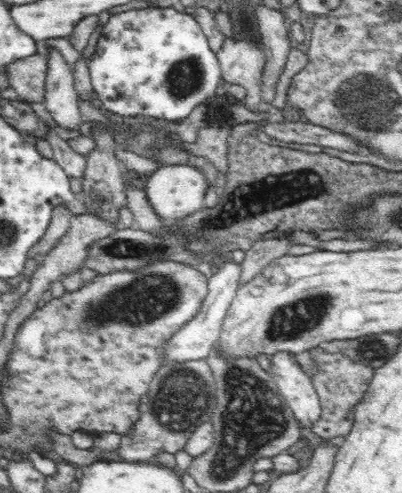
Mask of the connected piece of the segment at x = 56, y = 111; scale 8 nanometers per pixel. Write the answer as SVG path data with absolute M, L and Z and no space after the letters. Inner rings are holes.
M50 48L53 53L48 59L48 80L46 80L46 108L50 112L54 122L64 128L64 130L72 130L72 132L80 132L82 126L82 112L78 105L78 91L74 85L74 76L72 75L74 67L70 66L58 51Z

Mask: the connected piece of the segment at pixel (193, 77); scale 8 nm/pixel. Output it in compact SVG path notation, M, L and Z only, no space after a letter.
M172 7L116 13L104 28L90 74L91 84L108 110L120 116L146 114L166 120L186 119L223 82L219 60L198 21Z

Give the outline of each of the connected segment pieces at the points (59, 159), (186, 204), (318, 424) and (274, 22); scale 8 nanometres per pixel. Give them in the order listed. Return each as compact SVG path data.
M47 125L47 135L48 142L53 149L53 159L68 173L69 177L82 178L87 157L81 156L69 147L67 141L60 137L55 127Z
M191 165L162 166L152 172L148 182L145 183L146 195L150 203L160 214L160 217L172 221L179 218L188 218L188 214L194 214L204 208L206 194L210 190L210 182L204 175L204 171Z
M316 347L305 352L307 360L315 362L317 373L314 377L313 386L319 396L321 415L312 425L312 432L320 438L334 438L346 436L353 426L353 410L361 400L361 396L368 390L375 371L364 365L356 364L342 353L330 353L321 347Z
M256 7L261 42L266 53L266 66L261 80L261 102L272 106L278 96L278 86L286 68L288 54L290 54L290 36L285 28L285 17L280 11L270 7Z

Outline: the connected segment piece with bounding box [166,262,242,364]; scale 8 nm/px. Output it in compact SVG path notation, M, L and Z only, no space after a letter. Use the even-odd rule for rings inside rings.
M225 262L223 267L208 280L209 292L200 308L200 311L190 322L187 322L174 334L174 338L166 344L166 362L184 362L207 358L212 352L212 346L216 344L216 338L220 338L220 322L224 322L225 313L228 312L237 288L242 284L240 264Z

